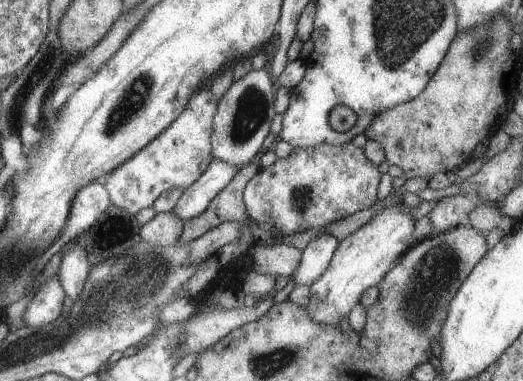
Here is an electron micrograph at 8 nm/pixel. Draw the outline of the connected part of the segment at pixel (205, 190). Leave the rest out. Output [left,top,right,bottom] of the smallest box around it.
[172,159,238,220]

